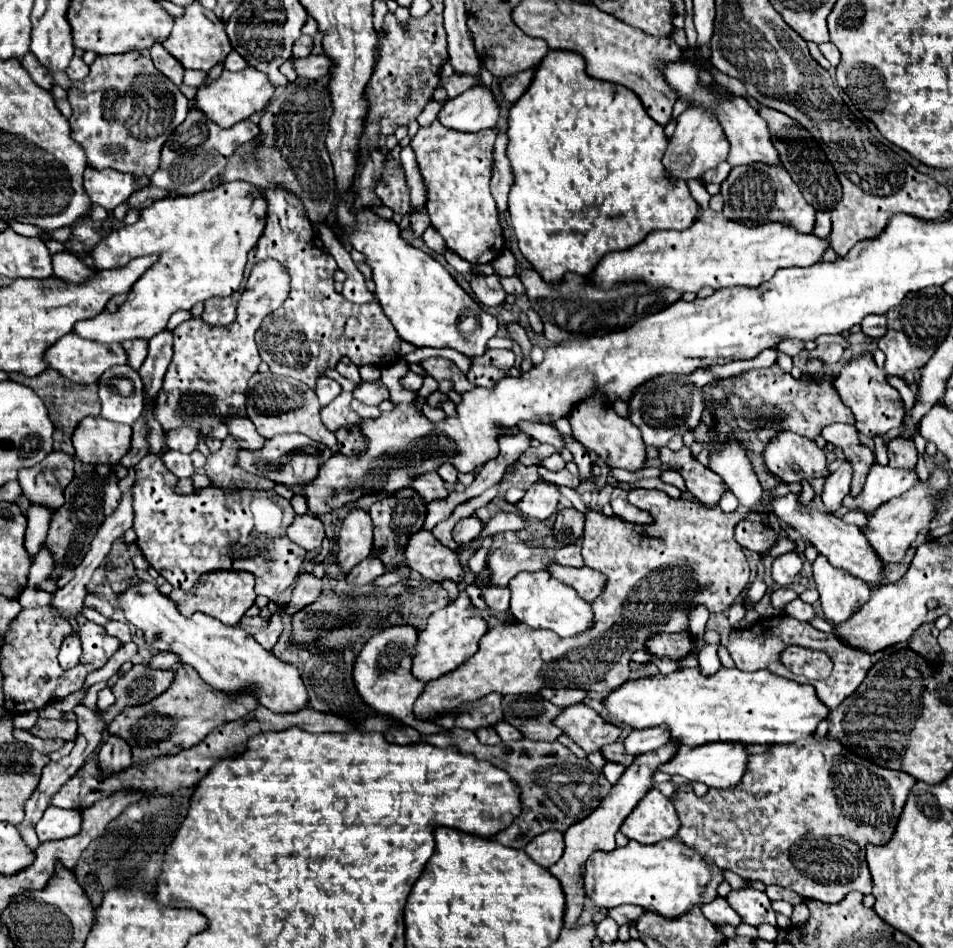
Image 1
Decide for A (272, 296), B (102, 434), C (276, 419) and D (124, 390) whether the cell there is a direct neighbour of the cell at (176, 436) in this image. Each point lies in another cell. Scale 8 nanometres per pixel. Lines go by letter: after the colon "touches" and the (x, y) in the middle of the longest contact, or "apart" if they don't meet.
A: touches (184, 426)
B: apart
C: apart
D: apart

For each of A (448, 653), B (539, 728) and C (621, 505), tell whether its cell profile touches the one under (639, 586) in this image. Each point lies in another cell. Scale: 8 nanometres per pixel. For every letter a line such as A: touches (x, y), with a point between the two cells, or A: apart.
A: touches (461, 663)
B: touches (520, 694)
C: touches (636, 522)

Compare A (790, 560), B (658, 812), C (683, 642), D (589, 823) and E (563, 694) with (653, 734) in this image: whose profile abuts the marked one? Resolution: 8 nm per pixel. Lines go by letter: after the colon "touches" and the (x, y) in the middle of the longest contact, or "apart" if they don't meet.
A: apart
B: apart
C: apart
D: touches (652, 750)
E: apart

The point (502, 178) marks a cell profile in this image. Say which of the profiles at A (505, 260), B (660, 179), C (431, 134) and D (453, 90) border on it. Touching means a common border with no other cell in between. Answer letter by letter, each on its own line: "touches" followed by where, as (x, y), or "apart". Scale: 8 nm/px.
A: apart
B: touches (511, 170)
C: touches (491, 174)
D: apart

